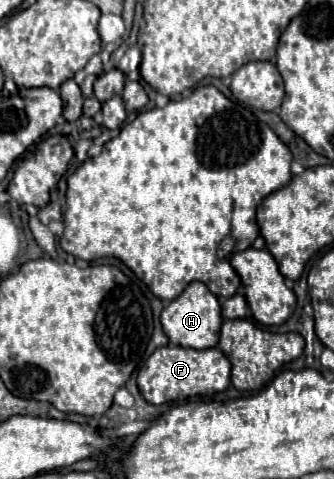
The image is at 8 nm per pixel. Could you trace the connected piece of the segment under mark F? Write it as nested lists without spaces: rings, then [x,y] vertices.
[[[180,345],[158,347],[138,371],[138,389],[152,405],[184,401],[196,395],[214,395],[230,385],[230,361],[220,349],[188,349]]]

